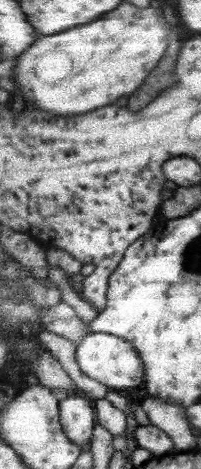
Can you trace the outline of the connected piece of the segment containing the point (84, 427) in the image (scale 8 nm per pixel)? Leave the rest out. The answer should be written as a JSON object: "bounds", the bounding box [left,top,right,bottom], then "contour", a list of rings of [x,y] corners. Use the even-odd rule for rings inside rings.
{"bounds":[61,395,96,446],"contour":[[[66,395],[61,401],[61,420],[65,433],[74,444],[86,446],[96,425],[94,407],[80,395]]]}

